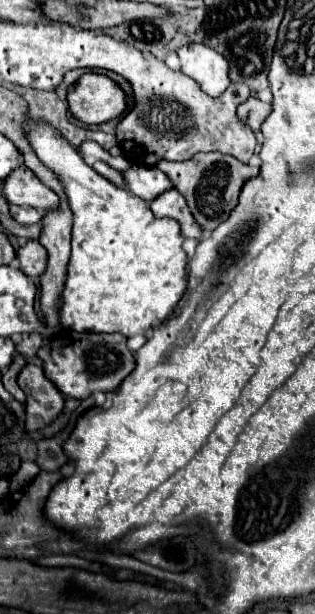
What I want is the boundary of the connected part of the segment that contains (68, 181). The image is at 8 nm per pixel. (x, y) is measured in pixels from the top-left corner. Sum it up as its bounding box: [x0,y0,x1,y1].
[28,120,188,338]

